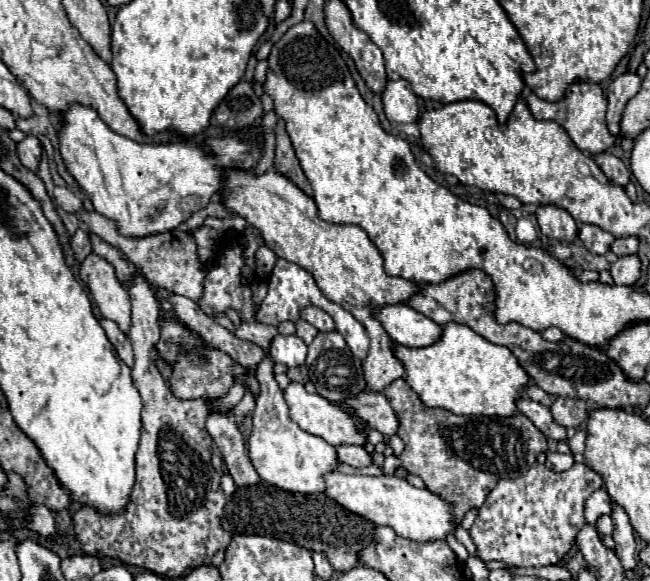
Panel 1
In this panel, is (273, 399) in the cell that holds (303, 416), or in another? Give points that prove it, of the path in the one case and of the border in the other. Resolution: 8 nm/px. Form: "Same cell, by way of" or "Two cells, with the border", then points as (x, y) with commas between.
Two cells, with the border (283, 391), (285, 403), (288, 403), (290, 418), (308, 434), (319, 436), (326, 440), (328, 444), (336, 447)

